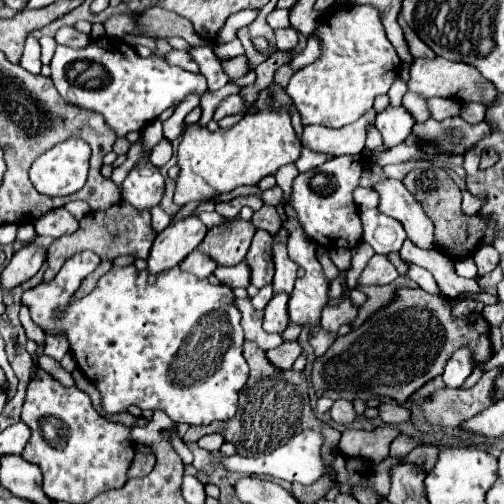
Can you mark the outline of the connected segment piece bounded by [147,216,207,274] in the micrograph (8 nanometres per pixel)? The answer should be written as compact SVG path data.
M189 216L181 222L175 222L173 226L167 226L153 242L147 258L147 272L157 274L177 266L199 246L205 234L207 226L197 216Z

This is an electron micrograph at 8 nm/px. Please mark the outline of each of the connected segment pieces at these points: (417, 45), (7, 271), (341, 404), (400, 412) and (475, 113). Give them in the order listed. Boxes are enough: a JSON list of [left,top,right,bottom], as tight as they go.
[[399,18,435,58],[1,244,45,290],[331,400,355,426],[379,404,409,424],[460,102,485,124]]

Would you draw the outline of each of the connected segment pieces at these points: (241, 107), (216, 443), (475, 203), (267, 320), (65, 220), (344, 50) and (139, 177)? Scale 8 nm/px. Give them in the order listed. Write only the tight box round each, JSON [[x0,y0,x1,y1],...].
[[213,94,257,122],[198,433,224,452],[461,190,484,214],[263,294,289,332],[35,208,79,238],[287,4,401,128],[121,162,165,210]]

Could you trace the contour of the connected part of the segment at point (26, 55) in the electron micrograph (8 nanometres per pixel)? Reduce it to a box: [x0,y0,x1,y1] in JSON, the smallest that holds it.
[21,36,41,74]

